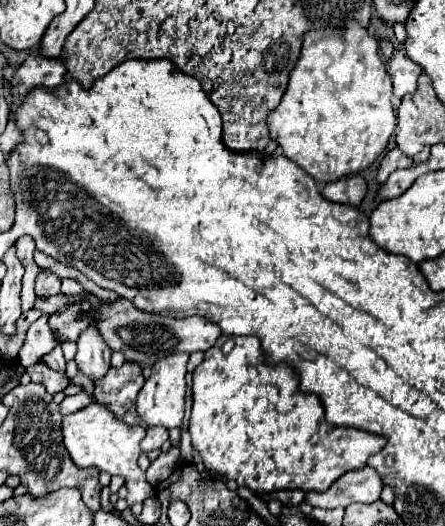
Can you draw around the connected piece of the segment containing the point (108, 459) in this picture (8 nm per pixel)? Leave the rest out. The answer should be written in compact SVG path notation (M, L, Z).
M91 403L89 407L83 407L71 415L63 415L61 419L61 431L63 431L63 443L69 451L69 457L73 463L81 469L85 467L97 467L99 471L105 471L109 475L121 475L125 477L127 487L127 503L135 505L145 501L147 497L155 495L155 487L147 485L145 471L137 467L137 457L141 455L139 441L145 437L145 429L139 425L125 425L121 423L107 407L99 403Z

